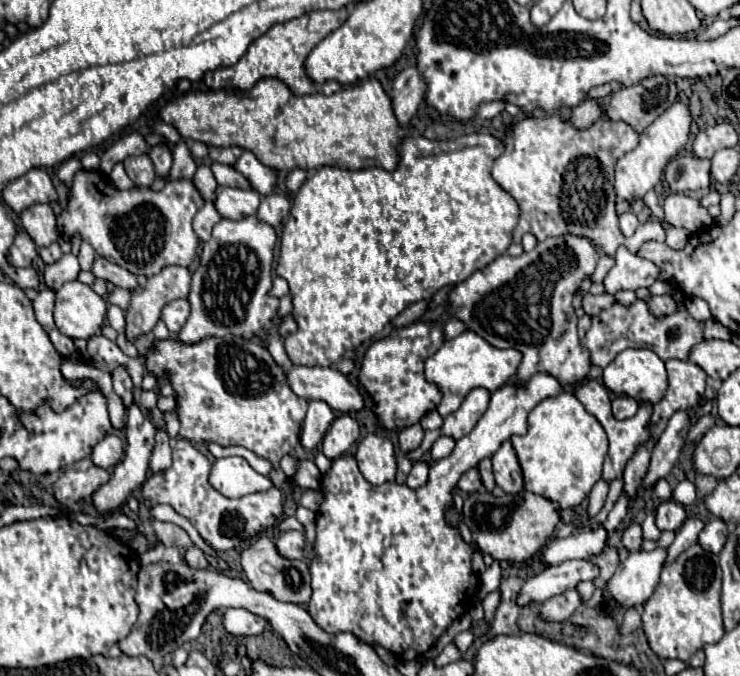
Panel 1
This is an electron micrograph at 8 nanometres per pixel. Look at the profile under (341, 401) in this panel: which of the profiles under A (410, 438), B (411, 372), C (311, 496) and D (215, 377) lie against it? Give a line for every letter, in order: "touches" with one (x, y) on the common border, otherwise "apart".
A: apart
B: touches (364, 395)
C: apart
D: touches (292, 389)

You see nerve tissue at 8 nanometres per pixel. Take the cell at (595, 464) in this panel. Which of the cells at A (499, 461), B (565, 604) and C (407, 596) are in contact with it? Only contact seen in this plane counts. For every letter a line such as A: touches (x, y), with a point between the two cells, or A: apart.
A: touches (518, 462)
B: apart
C: touches (530, 412)

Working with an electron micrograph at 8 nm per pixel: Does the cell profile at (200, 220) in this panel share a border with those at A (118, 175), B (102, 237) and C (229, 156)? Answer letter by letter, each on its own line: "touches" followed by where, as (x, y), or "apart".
A: apart
B: touches (192, 222)
C: apart

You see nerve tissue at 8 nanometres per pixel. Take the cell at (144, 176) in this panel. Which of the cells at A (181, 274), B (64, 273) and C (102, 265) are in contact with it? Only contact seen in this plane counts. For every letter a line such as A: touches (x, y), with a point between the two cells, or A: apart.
A: apart
B: apart
C: apart

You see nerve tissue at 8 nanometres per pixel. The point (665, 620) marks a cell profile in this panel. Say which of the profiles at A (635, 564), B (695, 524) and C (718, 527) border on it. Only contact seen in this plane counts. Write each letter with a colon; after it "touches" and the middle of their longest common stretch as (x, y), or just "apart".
A: touches (658, 583)
B: touches (681, 553)
C: touches (706, 550)

